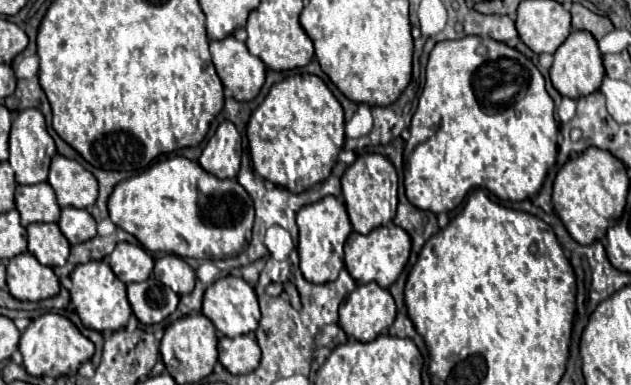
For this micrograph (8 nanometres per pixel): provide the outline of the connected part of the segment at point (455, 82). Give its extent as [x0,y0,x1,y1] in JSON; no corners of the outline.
[405,37,559,215]

